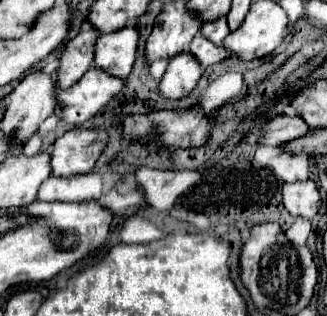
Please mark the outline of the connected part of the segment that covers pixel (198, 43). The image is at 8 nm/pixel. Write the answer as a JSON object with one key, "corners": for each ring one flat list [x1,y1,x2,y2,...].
{"corners":[[196,34,192,44,190,44,190,52,198,58,198,62,206,68,212,66,224,58,230,58,232,54,228,50,224,50,224,46,214,46,208,38,204,38,202,34]]}

